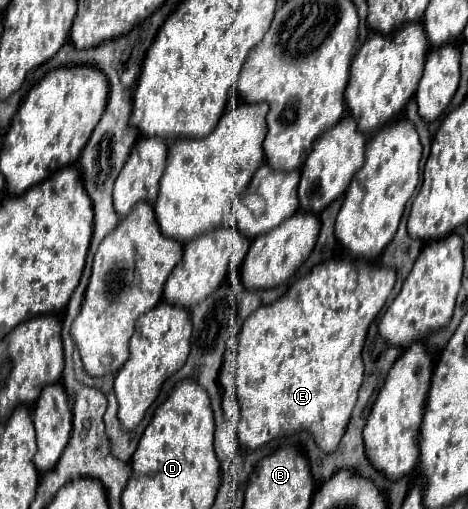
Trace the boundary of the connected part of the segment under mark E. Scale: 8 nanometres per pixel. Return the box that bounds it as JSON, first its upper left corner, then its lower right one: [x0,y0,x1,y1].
[234,259,394,453]

